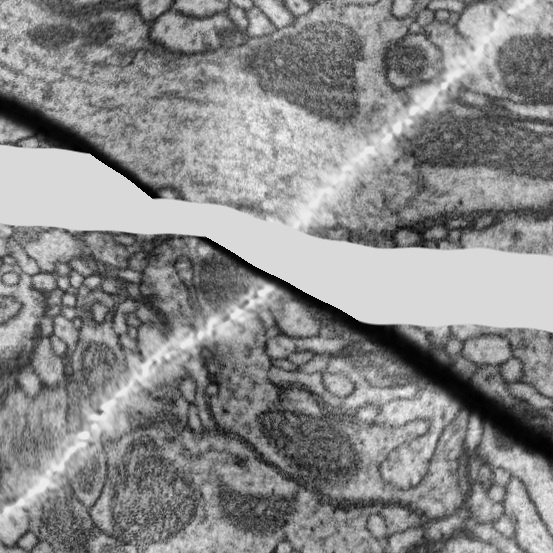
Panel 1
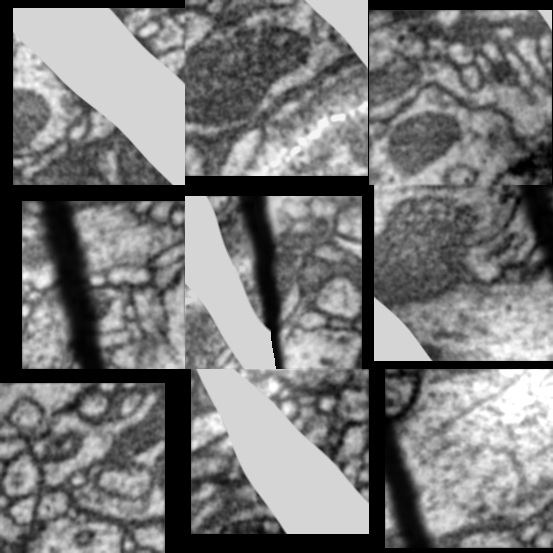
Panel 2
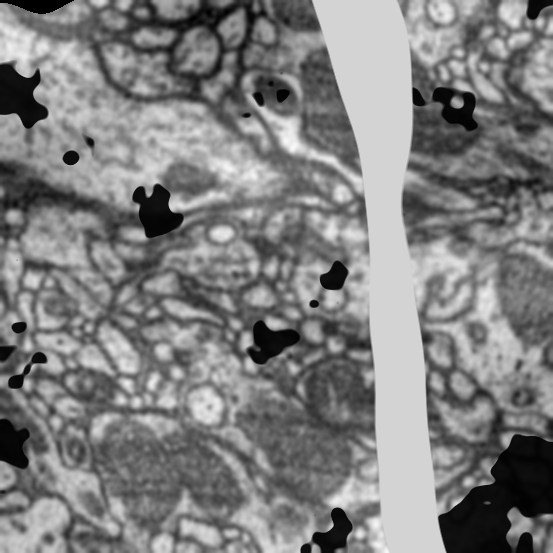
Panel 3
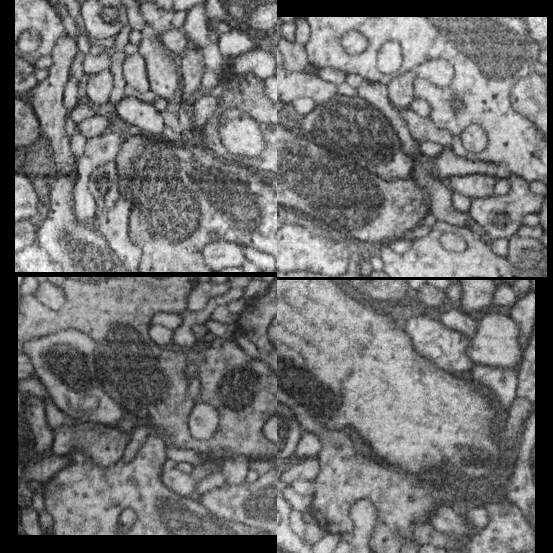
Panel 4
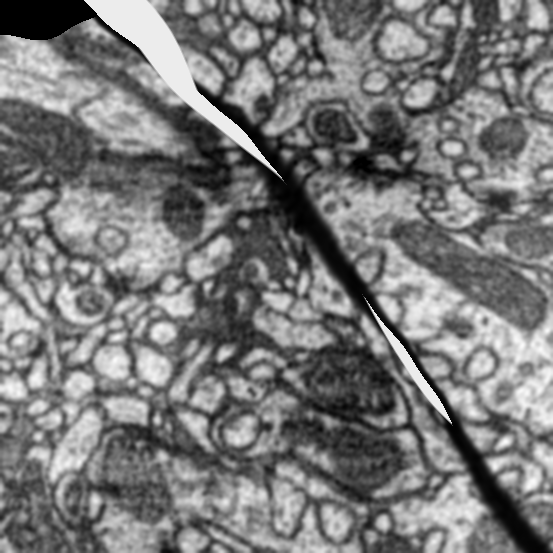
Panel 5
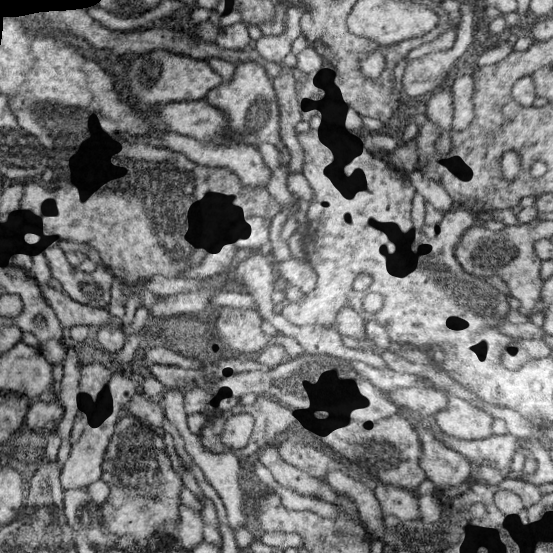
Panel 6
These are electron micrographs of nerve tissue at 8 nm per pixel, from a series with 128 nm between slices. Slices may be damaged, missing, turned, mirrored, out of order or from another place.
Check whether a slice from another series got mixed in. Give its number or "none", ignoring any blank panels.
none

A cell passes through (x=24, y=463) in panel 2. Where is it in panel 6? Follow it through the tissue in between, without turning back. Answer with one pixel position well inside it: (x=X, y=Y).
(x=464, y=420)

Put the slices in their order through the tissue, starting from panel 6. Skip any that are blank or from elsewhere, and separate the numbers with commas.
6, 5, 4, 3, 2, 1

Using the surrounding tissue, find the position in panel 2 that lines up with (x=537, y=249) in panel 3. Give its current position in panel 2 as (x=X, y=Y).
(x=442, y=92)

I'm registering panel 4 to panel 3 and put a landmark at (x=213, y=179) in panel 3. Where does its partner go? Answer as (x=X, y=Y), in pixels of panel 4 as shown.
(x=499, y=457)

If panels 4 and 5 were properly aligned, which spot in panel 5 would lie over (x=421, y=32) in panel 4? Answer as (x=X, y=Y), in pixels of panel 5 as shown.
(x=435, y=285)

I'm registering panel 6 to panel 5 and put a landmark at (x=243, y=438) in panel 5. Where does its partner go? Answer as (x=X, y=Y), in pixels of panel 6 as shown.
(x=238, y=434)

